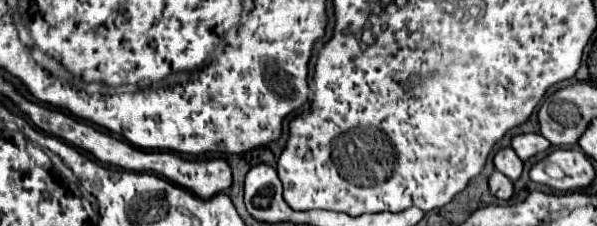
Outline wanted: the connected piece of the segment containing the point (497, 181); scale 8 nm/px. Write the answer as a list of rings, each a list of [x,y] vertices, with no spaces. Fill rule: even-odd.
[[[494,170],[488,178],[488,186],[490,186],[490,192],[496,196],[496,198],[502,198],[502,200],[508,200],[514,192],[512,188],[512,180],[508,180],[508,176],[504,176],[500,170]]]

